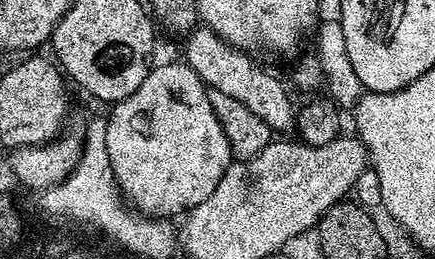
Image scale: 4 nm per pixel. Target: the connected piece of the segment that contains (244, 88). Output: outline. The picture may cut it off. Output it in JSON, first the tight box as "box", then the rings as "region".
{"box":[183,28,297,136],"region":[[[207,28],[193,29],[187,35],[186,41],[188,43],[184,46],[183,61],[187,62],[190,68],[194,68],[194,72],[198,72],[209,90],[223,92],[233,100],[246,104],[246,108],[250,108],[254,116],[266,120],[268,127],[277,135],[288,136],[295,131],[297,111],[294,106],[292,110],[292,102],[288,99],[289,87],[284,87],[270,71],[258,66],[249,53],[237,50],[229,42],[223,42],[214,31]]]}

